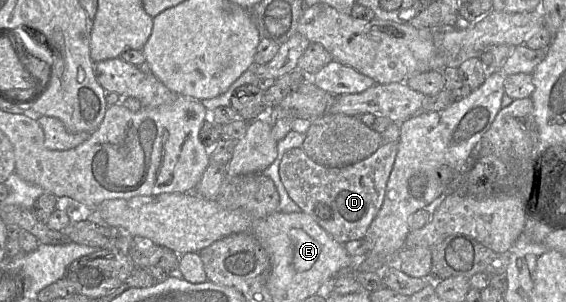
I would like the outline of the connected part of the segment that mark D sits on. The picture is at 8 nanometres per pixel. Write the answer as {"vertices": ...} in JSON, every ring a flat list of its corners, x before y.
{"vertices":[[398,141,382,144,372,155,347,168,325,169,313,163,301,148,288,150,279,165,289,197,334,240,341,244,362,239,379,212,398,152]]}

